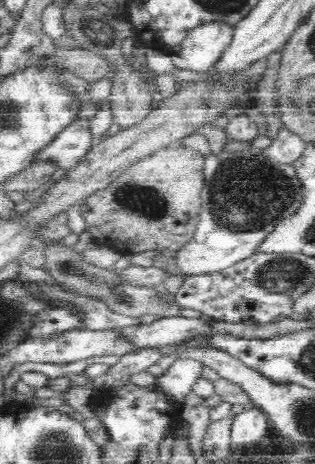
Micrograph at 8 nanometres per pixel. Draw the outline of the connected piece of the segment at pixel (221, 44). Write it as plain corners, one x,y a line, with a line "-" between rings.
214,20
192,29
182,44
170,51
174,67
194,73
210,72
232,44
235,25

